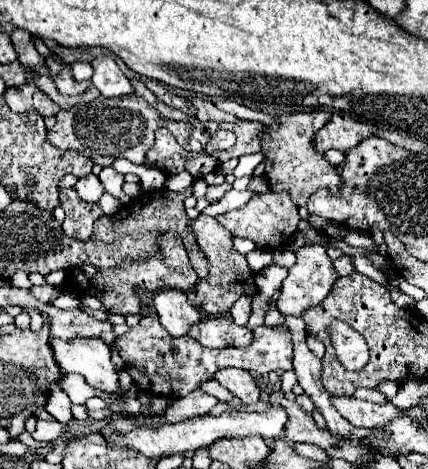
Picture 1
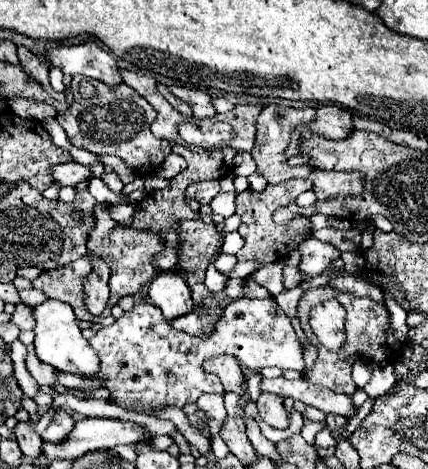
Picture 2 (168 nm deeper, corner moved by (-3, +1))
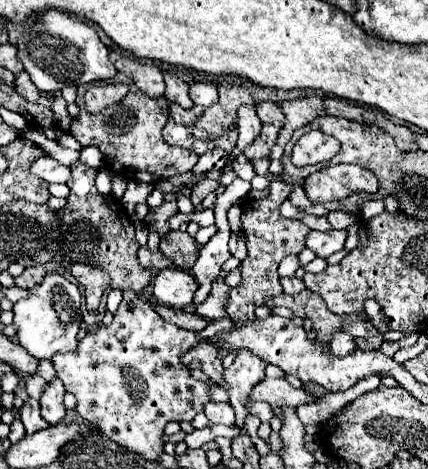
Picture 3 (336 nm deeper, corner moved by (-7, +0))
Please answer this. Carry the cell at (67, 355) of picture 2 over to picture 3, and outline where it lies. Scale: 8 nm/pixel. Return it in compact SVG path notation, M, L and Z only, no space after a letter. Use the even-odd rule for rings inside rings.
M50 273L44 277L40 285L30 291L28 299L22 299L14 305L14 323L18 325L18 341L20 345L36 359L48 359L56 353L76 351L76 333L82 321L80 313L80 291L74 283L58 273Z

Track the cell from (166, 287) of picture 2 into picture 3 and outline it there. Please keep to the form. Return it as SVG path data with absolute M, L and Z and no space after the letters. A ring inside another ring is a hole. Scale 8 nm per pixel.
M172 267L160 271L152 285L154 285L154 297L162 305L174 309L184 309L186 305L190 305L198 289L198 283L188 271Z

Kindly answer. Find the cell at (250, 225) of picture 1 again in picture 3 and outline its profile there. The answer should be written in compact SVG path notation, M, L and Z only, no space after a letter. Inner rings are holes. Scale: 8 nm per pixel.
M270 181L268 185L270 195L264 199L248 199L242 203L242 231L246 235L248 257L242 261L242 281L236 289L230 291L226 299L226 313L232 321L252 321L254 309L262 305L266 299L276 297L282 293L280 279L278 279L278 263L290 255L300 253L306 247L306 235L310 227L292 219L284 219L280 215L280 203L288 199L292 193L292 185L284 181Z

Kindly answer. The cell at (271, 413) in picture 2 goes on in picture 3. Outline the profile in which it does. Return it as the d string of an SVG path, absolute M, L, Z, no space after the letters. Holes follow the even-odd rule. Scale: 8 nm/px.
M250 401L246 407L248 407L248 411L250 411L252 415L260 417L260 421L264 421L264 423L270 423L270 421L274 419L272 407L270 407L268 403L264 403L264 401Z

